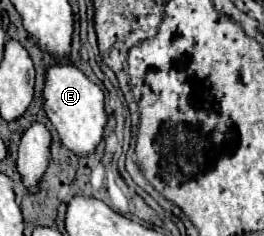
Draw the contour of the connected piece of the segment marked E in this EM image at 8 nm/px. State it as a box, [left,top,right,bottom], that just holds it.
[43,64,107,156]

